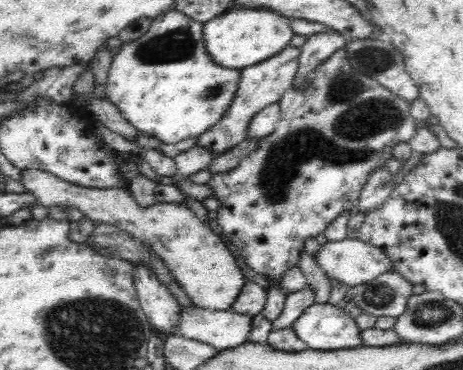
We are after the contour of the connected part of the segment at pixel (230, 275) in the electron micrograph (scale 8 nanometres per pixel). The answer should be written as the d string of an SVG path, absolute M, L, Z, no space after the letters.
M20 169L18 180L46 208L67 204L80 209L94 223L109 223L127 231L137 240L143 239L145 245L151 247L164 261L192 305L226 311L244 285L246 279L228 248L207 224L200 222L187 205L157 203L142 209L124 187L86 189L42 170Z

